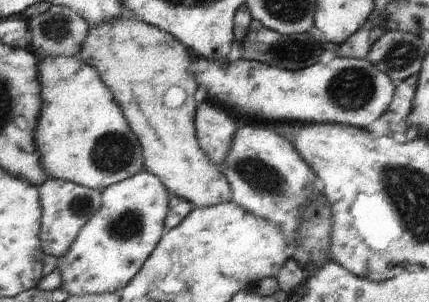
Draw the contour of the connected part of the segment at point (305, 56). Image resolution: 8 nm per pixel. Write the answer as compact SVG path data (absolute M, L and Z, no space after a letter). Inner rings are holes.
M257 20L250 23L248 34L241 45L244 60L258 62L286 70L300 70L316 64L323 53L322 39L315 32L282 36L261 25Z

